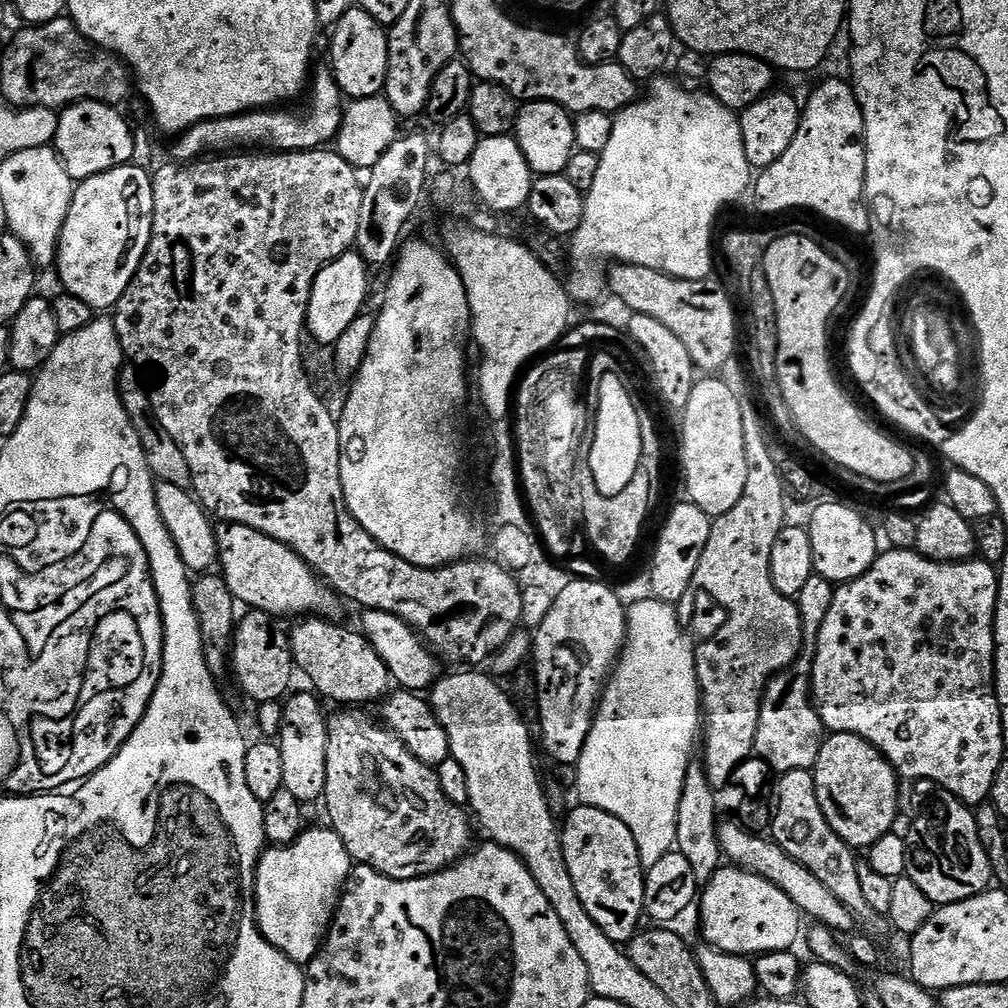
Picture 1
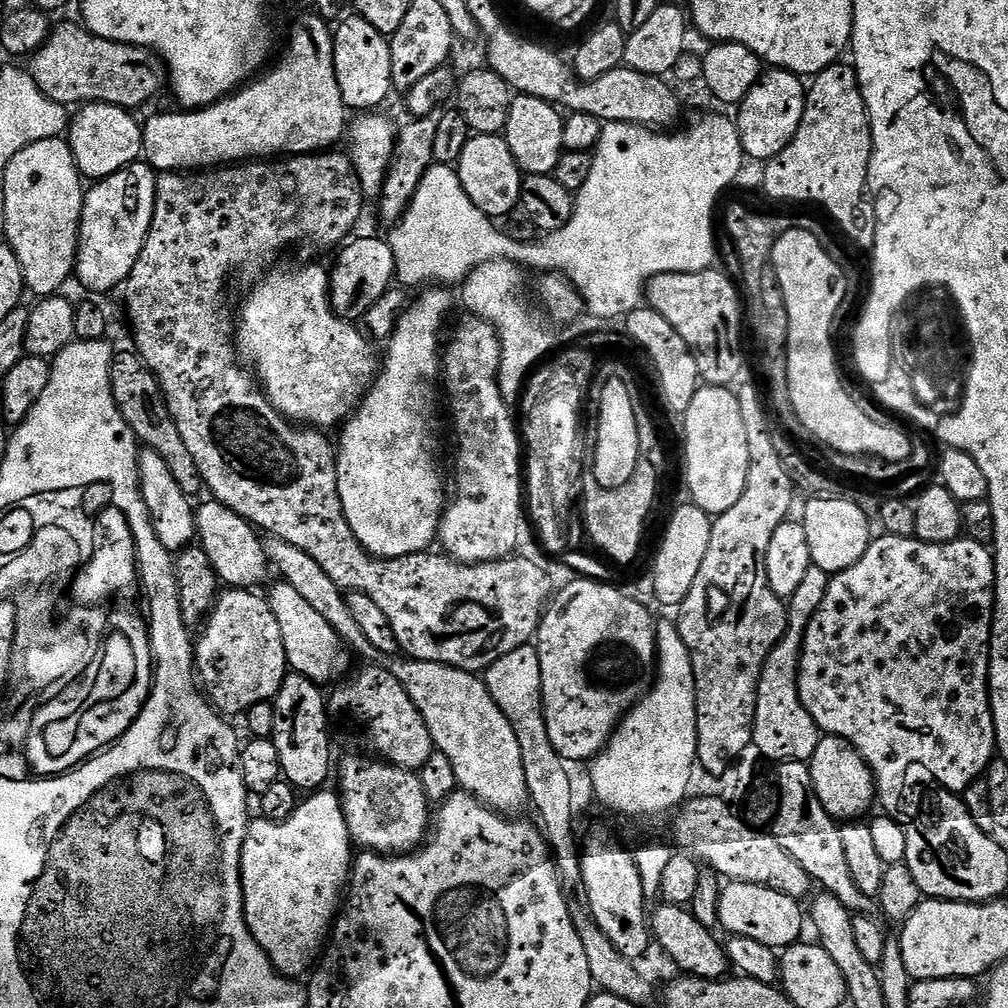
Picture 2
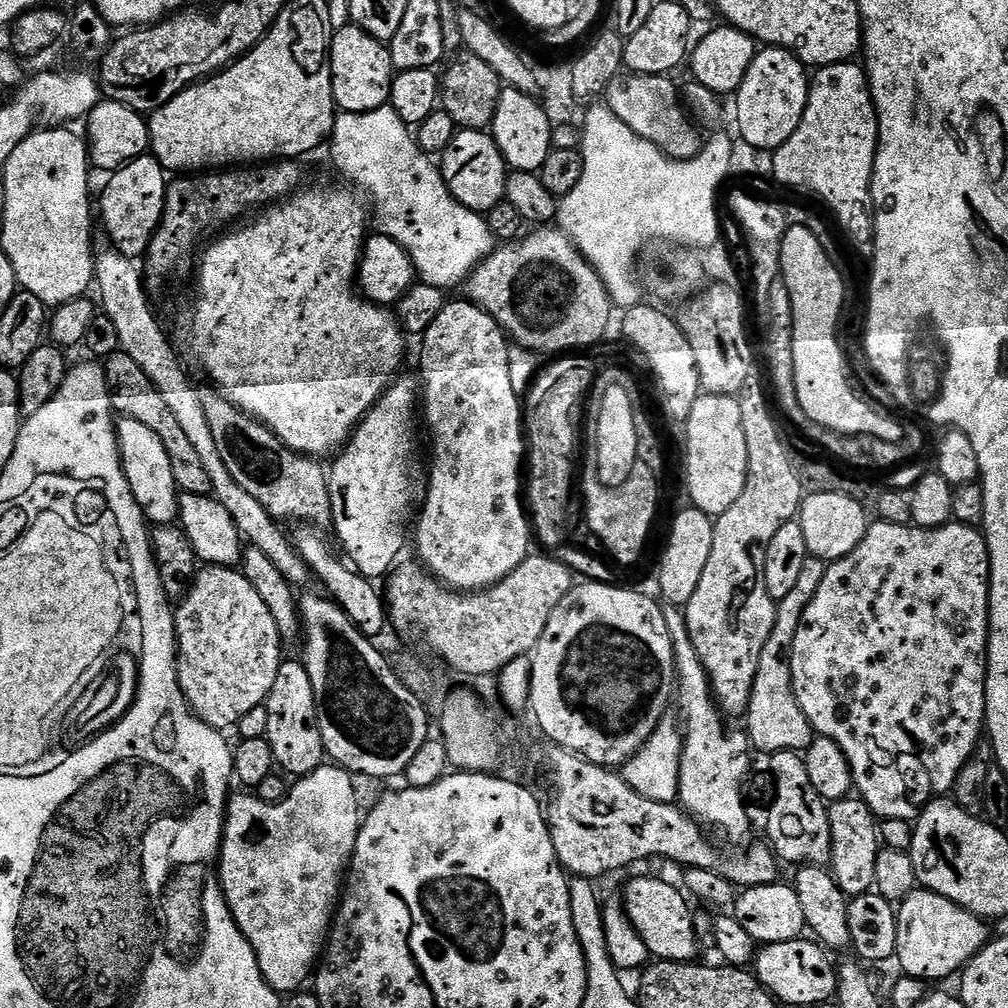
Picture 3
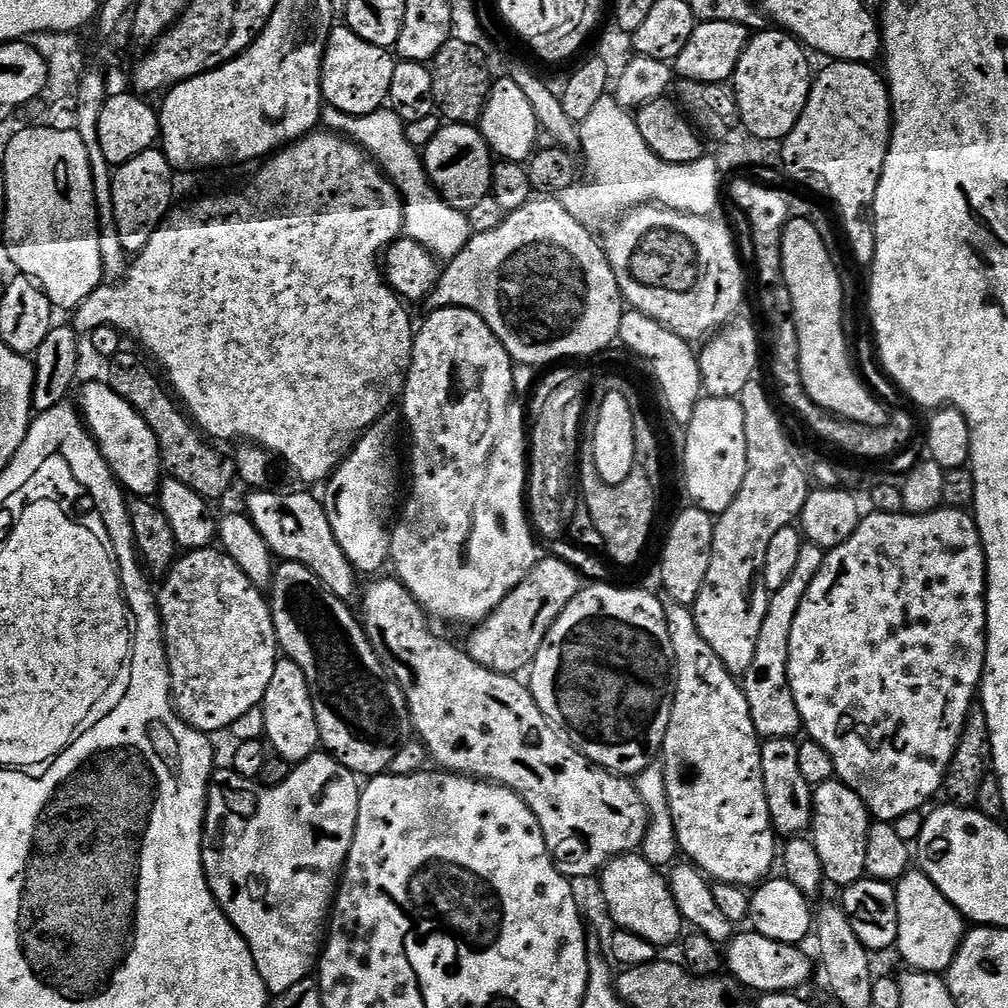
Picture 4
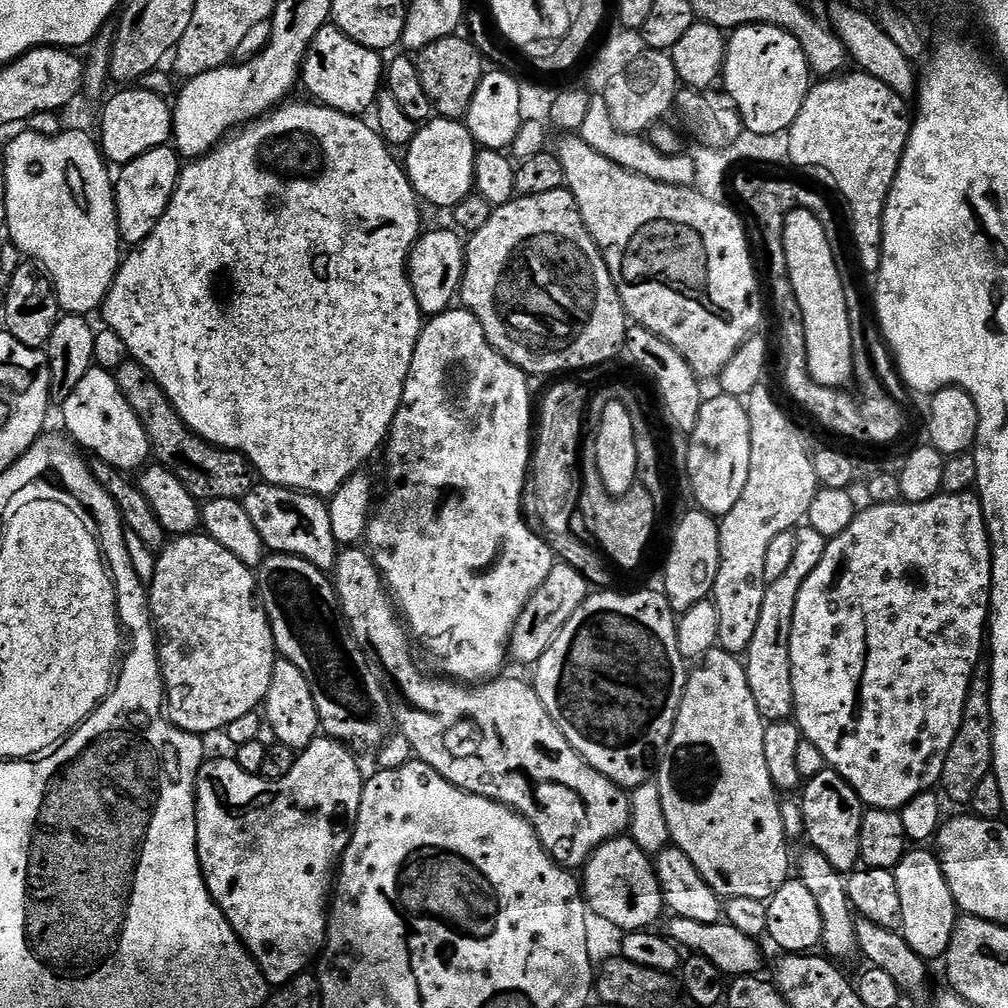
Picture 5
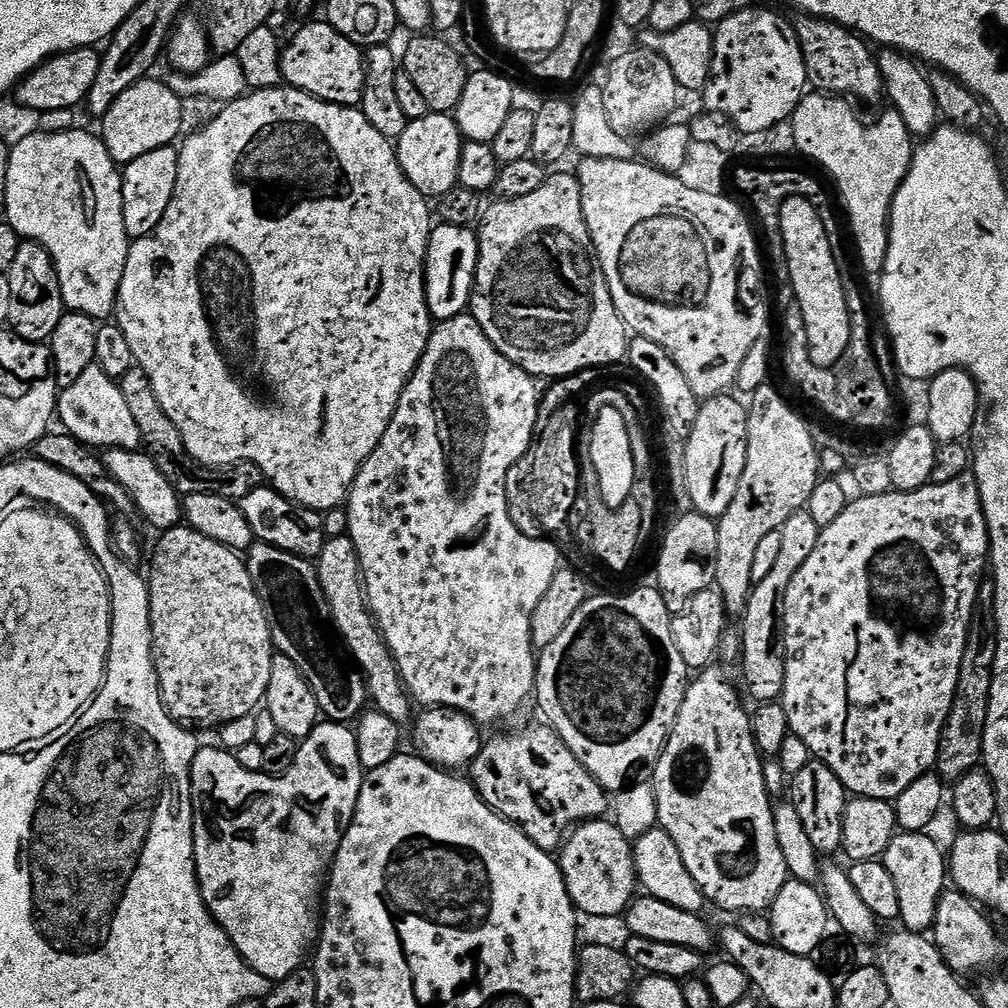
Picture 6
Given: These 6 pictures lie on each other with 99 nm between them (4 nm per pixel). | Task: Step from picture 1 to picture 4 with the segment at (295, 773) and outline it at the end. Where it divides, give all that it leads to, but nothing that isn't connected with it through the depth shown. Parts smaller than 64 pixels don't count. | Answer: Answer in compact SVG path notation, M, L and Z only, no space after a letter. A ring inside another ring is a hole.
M287 658L277 659L274 675L270 678L270 686L266 686L263 710L265 714L264 736L279 759L293 766L306 758L317 755L321 747L318 718L314 714L314 702L310 698L310 686L306 682L306 674L298 670L294 661Z

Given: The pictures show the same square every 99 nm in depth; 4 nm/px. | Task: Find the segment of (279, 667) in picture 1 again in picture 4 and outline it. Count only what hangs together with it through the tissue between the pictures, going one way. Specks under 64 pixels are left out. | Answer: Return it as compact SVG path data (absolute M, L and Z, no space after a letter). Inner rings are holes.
M209 546L207 548L199 548L197 552L184 552L159 585L158 607L160 610L160 621L164 627L164 645L168 655L168 669L170 670L170 682L172 683L172 706L176 710L176 715L184 723L189 724L194 730L205 734L213 734L212 732L220 732L222 730L224 732L238 718L241 718L242 714L247 714L250 710L263 705L266 686L270 686L270 678L274 675L274 666L278 659L278 645L274 622L272 621L272 609L265 593L252 585L250 578L246 578L246 574L242 574L242 570L238 570L238 566L223 550L216 546Z

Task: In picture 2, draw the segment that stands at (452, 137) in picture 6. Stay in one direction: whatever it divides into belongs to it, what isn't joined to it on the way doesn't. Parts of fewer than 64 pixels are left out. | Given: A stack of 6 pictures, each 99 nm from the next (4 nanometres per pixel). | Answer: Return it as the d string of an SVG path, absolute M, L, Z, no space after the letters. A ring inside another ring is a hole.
M473 135L466 142L466 150L462 150L462 158L454 166L460 176L462 190L470 194L470 202L482 210L482 214L493 218L505 218L518 208L520 191L524 185L520 168L514 162L514 154L510 154L510 146L503 135Z

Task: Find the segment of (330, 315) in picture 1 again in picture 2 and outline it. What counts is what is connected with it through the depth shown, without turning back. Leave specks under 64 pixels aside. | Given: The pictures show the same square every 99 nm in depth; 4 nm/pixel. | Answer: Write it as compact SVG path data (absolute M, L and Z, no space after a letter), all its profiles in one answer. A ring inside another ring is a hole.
M364 236L361 240L353 239L339 249L340 261L330 272L328 290L332 297L332 308L343 320L359 321L386 294L388 287L396 280L394 250L387 239L376 236Z

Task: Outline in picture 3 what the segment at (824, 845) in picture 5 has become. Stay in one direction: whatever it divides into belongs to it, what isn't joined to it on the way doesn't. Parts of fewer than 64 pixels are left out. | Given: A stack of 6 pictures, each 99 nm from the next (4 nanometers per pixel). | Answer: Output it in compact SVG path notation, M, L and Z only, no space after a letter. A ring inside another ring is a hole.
M849 794L842 800L828 804L830 834L832 835L832 862L830 873L837 886L848 898L861 896L875 889L874 869L878 863L878 854L882 847L880 829L876 817L865 800Z

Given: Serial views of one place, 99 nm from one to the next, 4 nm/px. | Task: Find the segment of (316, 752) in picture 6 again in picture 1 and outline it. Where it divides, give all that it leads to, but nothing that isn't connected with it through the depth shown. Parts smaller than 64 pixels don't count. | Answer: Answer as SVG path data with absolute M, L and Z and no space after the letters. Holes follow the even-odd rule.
M309 827L292 844L269 847L260 853L256 867L256 925L279 952L301 966L308 965L324 943L328 928L332 925L332 917L336 914L336 905L340 902L340 893L344 891L348 875L354 867L353 858L342 838L338 838L331 827L323 827Z

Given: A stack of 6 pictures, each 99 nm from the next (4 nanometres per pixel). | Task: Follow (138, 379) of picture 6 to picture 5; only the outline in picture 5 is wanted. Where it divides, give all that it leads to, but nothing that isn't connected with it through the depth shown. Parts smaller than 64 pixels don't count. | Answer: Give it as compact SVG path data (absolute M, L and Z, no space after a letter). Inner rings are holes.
M126 363L114 375L118 390L122 390L122 398L130 402L134 414L138 414L146 430L148 447L155 463L170 470L170 474L174 474L174 478L178 478L178 482L190 490L195 500L243 501L254 487L254 469L241 452L231 452L229 448L207 444L197 432L189 430L184 419L174 410L170 398L166 398L162 386L158 386L156 379L141 364Z

